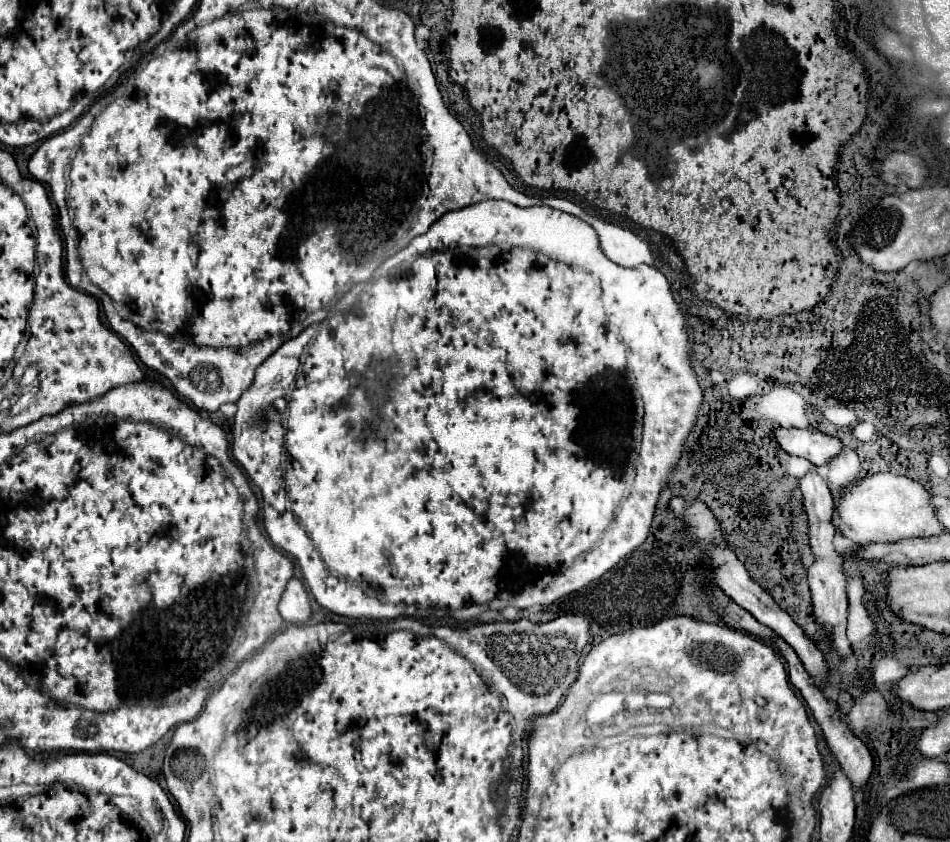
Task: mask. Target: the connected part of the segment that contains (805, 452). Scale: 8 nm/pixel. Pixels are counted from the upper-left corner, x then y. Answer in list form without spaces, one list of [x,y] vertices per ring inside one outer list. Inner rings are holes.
[[[775,428],[775,442],[791,456],[801,456],[815,466],[823,466],[841,452],[841,442],[833,436],[809,428]]]

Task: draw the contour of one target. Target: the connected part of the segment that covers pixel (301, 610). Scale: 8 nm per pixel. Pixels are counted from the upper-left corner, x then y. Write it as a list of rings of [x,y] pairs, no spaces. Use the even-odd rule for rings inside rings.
[[[291,578],[287,582],[287,588],[285,588],[277,608],[279,608],[279,614],[283,616],[283,620],[289,622],[289,624],[309,620],[309,616],[311,616],[309,598],[307,598],[307,592],[305,592],[303,584],[297,578]]]

